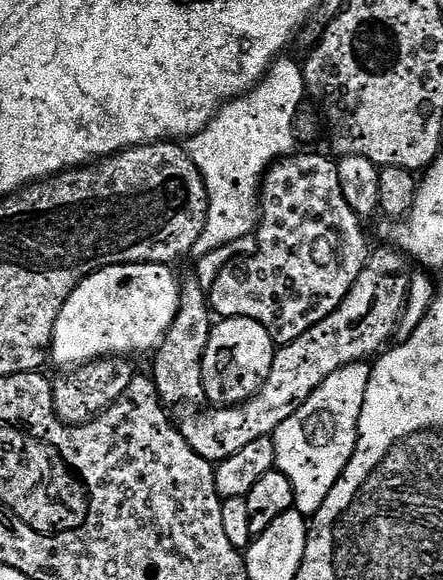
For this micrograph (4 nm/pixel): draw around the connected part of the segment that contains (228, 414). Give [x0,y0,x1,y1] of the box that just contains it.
[183,249,411,464]

